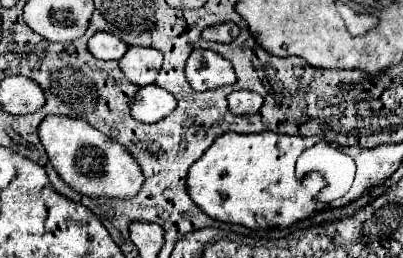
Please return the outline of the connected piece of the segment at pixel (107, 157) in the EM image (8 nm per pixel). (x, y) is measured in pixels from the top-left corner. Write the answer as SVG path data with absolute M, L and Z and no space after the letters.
M46 116L38 128L40 142L58 176L76 192L90 198L134 198L142 184L144 172L138 160L116 140L92 128L80 118Z

